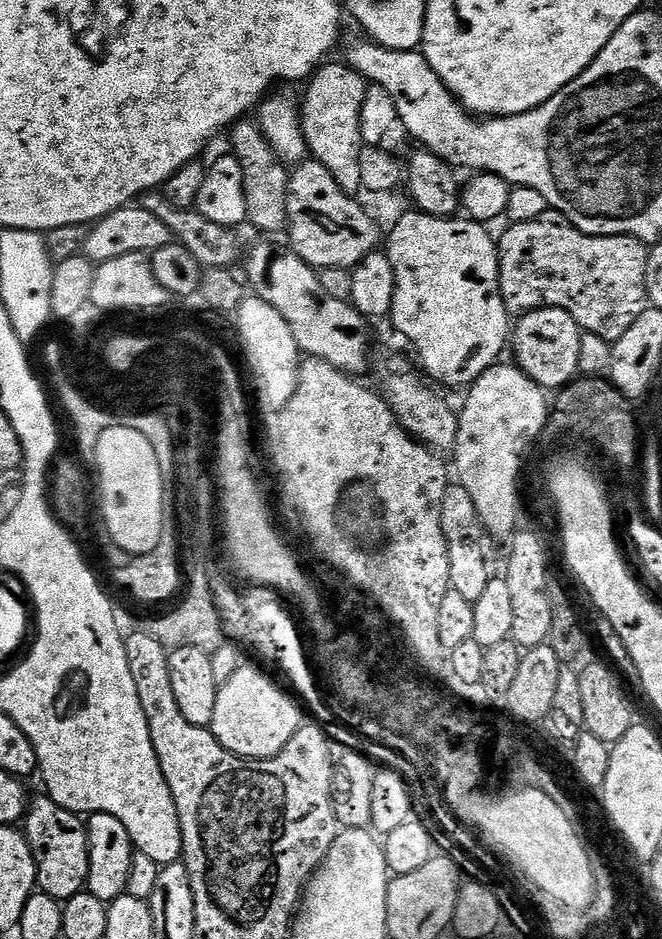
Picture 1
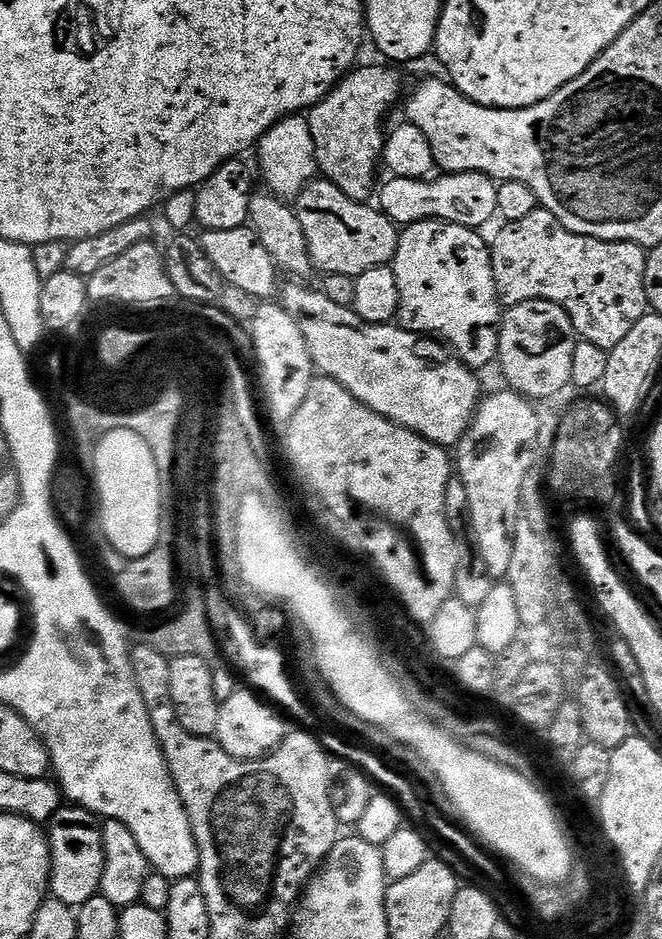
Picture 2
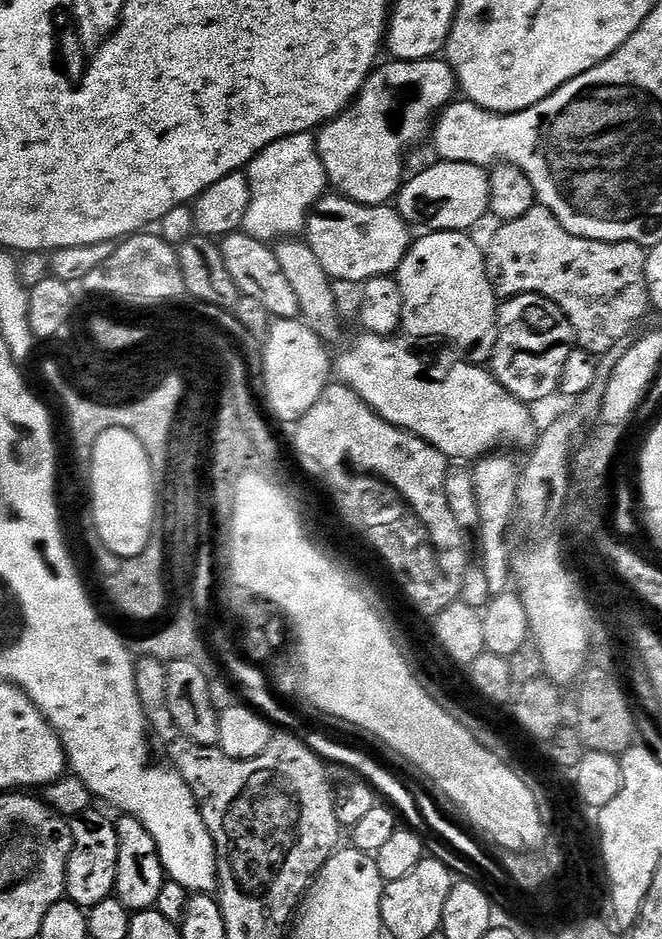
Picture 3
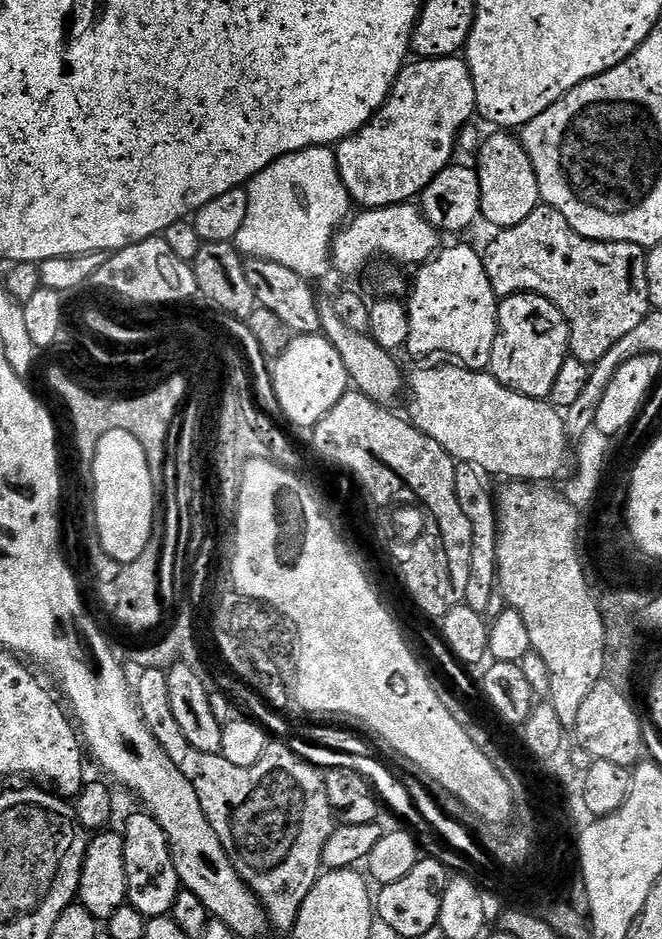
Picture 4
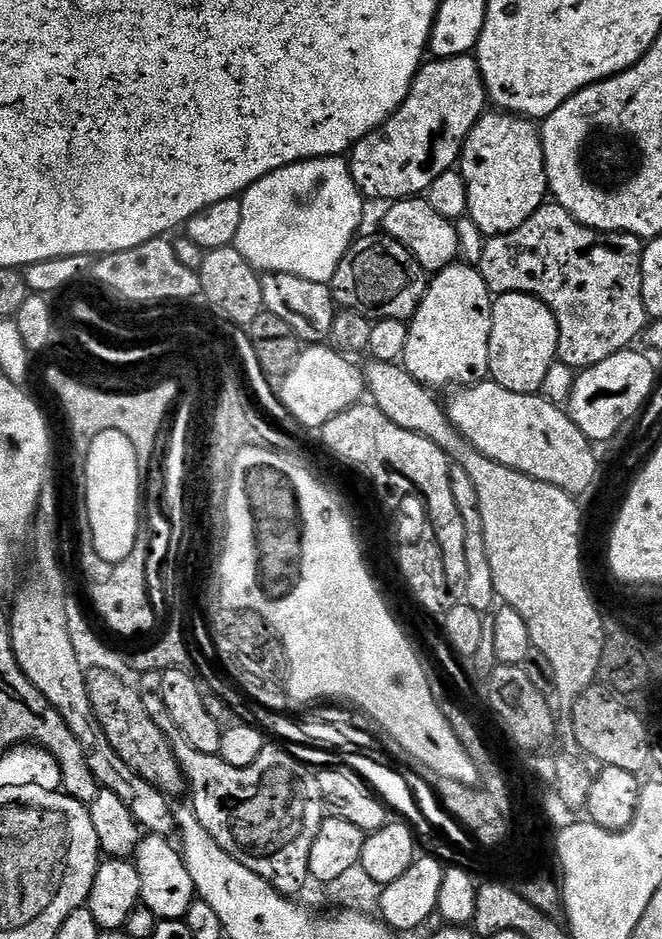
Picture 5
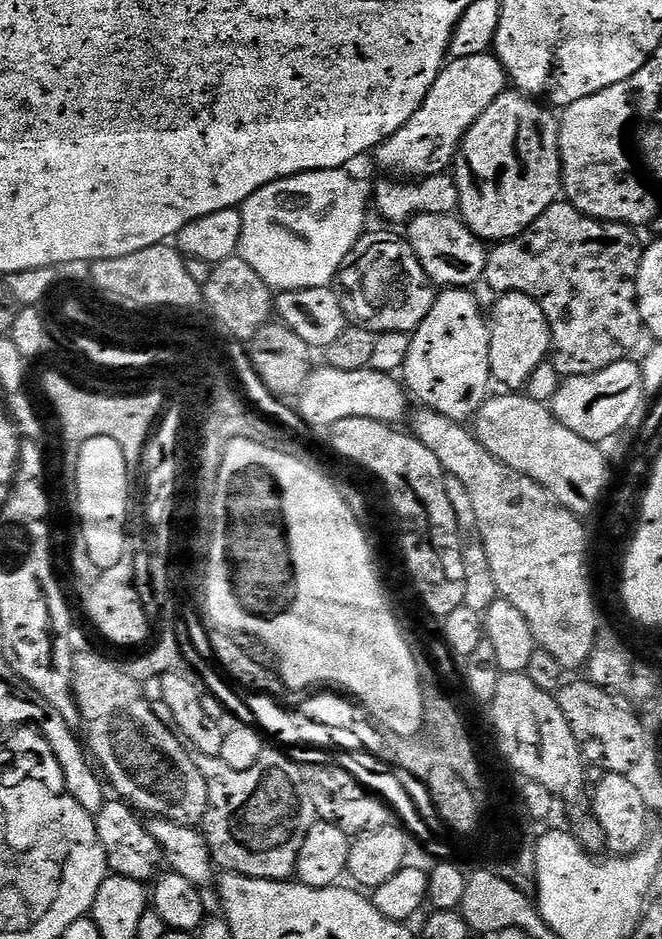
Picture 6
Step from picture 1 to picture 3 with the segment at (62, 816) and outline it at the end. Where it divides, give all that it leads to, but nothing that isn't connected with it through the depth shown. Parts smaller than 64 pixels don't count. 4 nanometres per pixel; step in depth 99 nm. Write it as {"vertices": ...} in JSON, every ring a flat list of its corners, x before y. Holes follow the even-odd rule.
{"vertices":[[89,810,71,821,72,849,68,855,64,890,67,899,82,909,98,906,98,902,109,899,116,890,118,864,118,834,115,823,107,820,97,810]]}

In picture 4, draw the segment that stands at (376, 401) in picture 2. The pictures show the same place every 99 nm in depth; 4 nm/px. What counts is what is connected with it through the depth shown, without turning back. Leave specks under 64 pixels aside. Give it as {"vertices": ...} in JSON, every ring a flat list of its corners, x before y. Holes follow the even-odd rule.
{"vertices":[[452,366,456,368,420,368,412,377,406,380,406,397,408,396,408,412,411,423,415,424,418,430,422,430,430,438,434,438,434,442,438,442,438,446,442,446,453,460,461,464,475,464,481,472,492,476,505,476,503,479,508,482,544,482,540,480,552,480,564,468,564,463,568,460,568,443,570,437,564,428,563,415,557,409,553,408,551,403,535,400,529,396,523,396,517,392,512,392,504,384,497,382,496,377,487,371,474,372,471,368,463,366]]}

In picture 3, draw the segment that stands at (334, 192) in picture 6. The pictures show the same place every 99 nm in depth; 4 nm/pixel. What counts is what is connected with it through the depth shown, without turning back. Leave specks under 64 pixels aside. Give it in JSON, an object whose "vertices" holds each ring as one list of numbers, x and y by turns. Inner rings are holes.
{"vertices":[[311,132,294,134,266,146,248,164,250,210,246,210,243,231,265,242,296,238,305,231,312,208,329,191,328,175]]}

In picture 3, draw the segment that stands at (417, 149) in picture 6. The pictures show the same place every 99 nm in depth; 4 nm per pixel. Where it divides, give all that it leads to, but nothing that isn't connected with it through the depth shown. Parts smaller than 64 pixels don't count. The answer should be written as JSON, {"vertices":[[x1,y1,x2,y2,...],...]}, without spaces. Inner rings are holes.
{"vertices":[[389,59,389,64,381,63,373,68,368,80,362,86,360,95,341,116,335,116,315,133,316,149,322,158,322,166,328,175,329,185,339,195,356,204,387,205,395,201,396,193,406,179,404,172,404,151,411,144,420,144,429,139,434,121,457,95,458,85,454,70,447,59,398,60]]}

